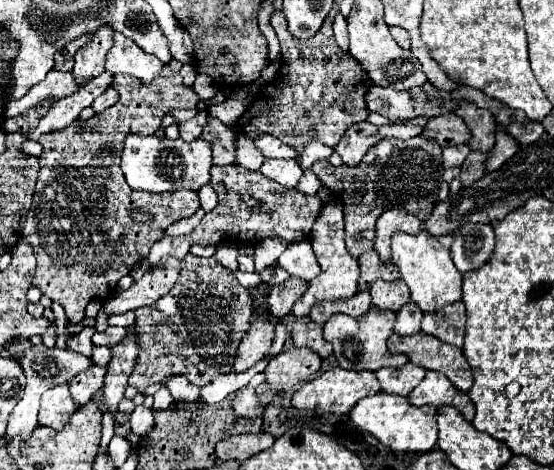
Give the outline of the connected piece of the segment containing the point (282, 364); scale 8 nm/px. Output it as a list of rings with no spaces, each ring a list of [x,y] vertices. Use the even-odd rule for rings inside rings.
[[[292,347],[270,359],[264,371],[266,383],[276,391],[292,389],[316,375],[320,371],[320,365],[322,359],[312,349]]]

